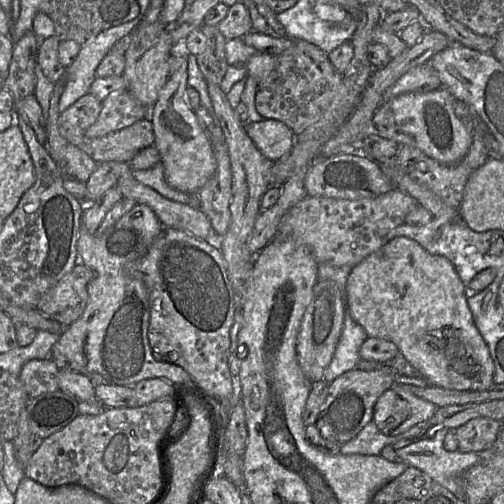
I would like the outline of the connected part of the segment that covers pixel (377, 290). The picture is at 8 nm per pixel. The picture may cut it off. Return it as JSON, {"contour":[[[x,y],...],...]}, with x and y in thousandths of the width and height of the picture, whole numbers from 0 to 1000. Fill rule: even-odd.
{"contour":[[[792,468],[698,532],[687,562],[685,607],[730,669],[780,679],[851,762],[887,774],[956,776],[980,762],[980,720],[970,690],[942,645],[925,577],[927,569],[893,516],[851,502],[823,476]]]}

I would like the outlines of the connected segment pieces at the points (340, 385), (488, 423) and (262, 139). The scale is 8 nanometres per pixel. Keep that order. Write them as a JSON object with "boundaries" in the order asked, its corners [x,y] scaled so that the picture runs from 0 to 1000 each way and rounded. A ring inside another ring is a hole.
{"boundaries":[[[[766,724],[742,734],[692,734],[665,750],[653,764],[651,782],[637,808],[625,843],[639,865],[671,883],[702,869],[734,835],[740,810],[754,784],[778,768],[786,738]]],[[[962,827],[931,833],[901,853],[909,875],[907,893],[917,899],[954,899],[974,891],[992,845],[994,835]]],[[[552,238],[488,242],[484,258],[516,304],[538,319],[550,319],[571,306],[583,286],[583,266]]]]}

